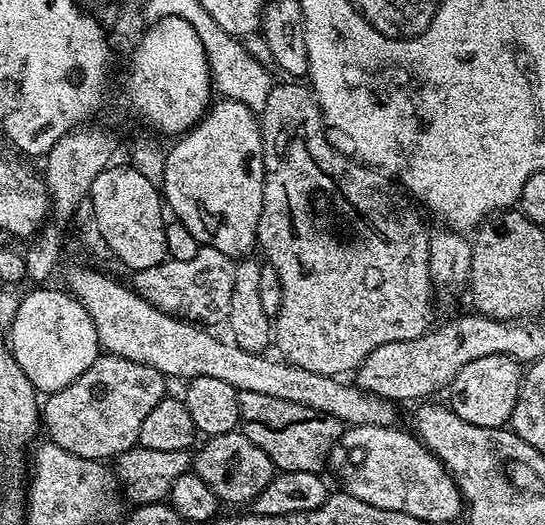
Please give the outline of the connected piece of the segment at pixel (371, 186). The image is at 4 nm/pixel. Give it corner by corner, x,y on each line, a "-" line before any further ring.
274,84
267,95
267,103
259,115
259,148
263,151
265,182
263,183
263,211
257,219
257,245
265,252
264,260
279,271
279,283
283,283
283,303
275,318
275,349
282,358
303,371
315,371
319,375
340,378
341,373
352,374
357,366
383,343
395,343
421,337
430,332
429,320
433,317
435,290
429,278
429,233
416,213
414,202
396,181
385,176
380,169
363,165
352,157
341,153
329,142
329,133
325,120
321,118
321,109
317,99
304,84

